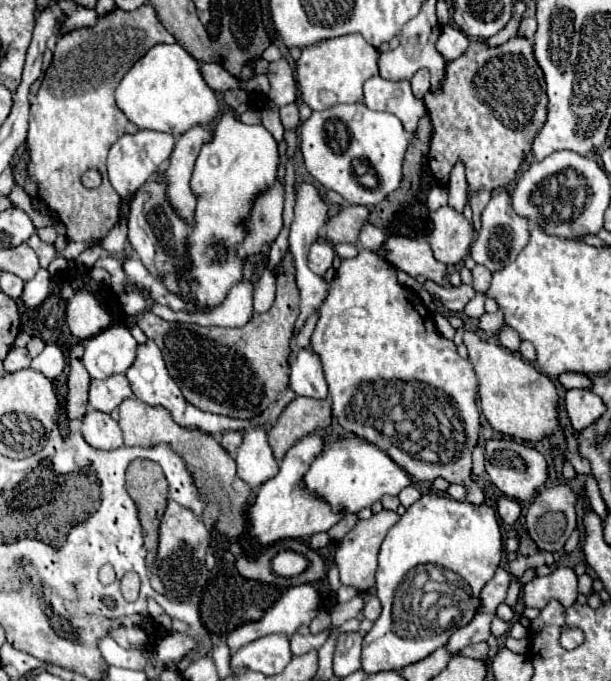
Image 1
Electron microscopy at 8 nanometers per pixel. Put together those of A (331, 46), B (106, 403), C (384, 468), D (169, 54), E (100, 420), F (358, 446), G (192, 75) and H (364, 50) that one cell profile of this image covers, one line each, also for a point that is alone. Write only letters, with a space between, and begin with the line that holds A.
A H
B
C F
D G
E

